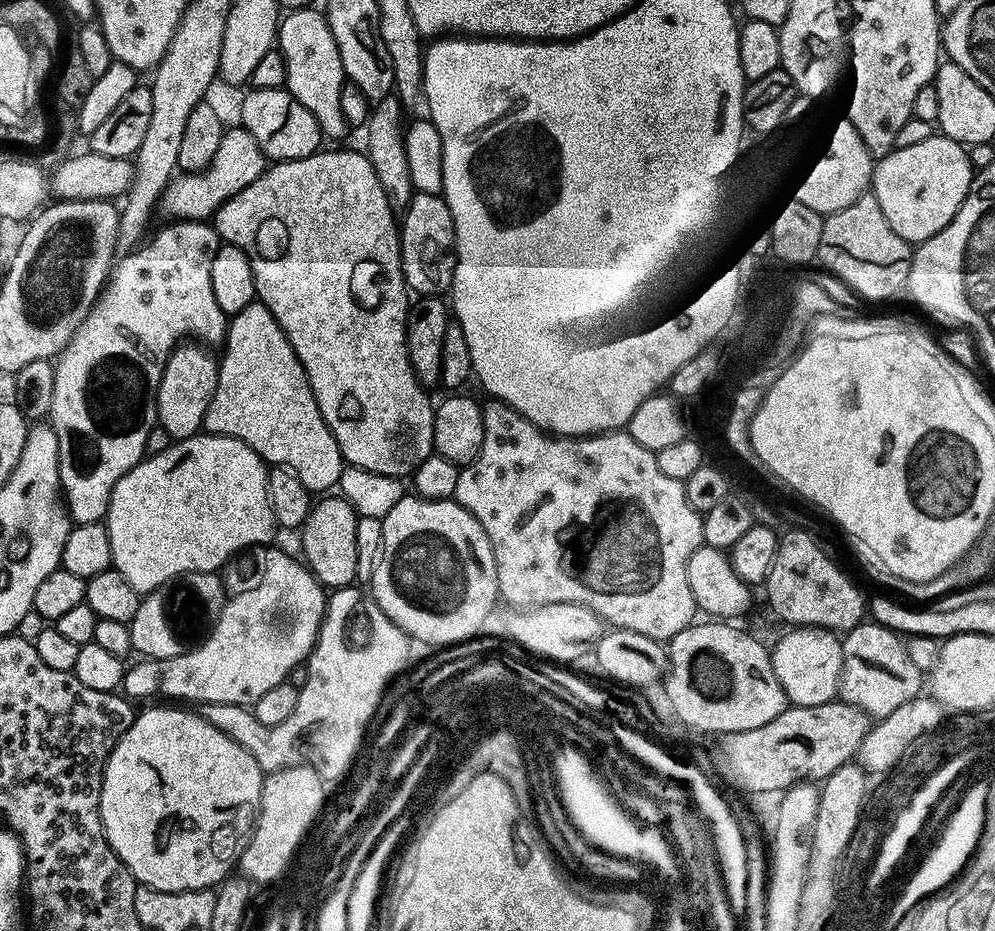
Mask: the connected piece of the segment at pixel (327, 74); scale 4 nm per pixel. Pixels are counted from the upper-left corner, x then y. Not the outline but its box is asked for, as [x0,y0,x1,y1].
[278,6,350,140]

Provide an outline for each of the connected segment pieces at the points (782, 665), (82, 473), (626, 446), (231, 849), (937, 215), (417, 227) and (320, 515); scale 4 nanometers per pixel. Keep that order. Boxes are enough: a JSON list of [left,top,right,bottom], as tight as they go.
[[771,627,844,708],[50,220,226,524],[454,398,704,642],[100,706,265,892],[870,134,973,246],[400,192,456,297],[299,494,358,589]]

